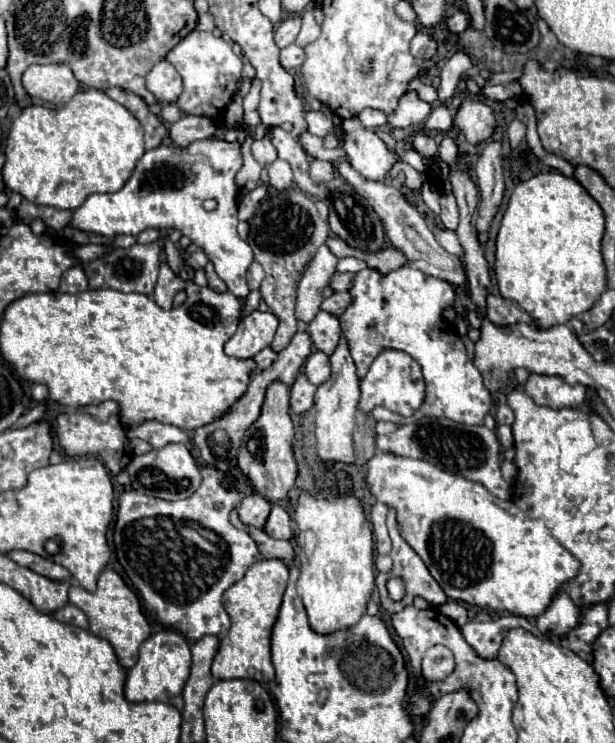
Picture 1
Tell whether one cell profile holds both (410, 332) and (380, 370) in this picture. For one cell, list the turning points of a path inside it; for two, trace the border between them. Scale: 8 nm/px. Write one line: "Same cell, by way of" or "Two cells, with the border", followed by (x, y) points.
Two cells, with the border (360, 378), (366, 375), (373, 359), (384, 348), (397, 348), (412, 355), (413, 359), (417, 360), (417, 363), (421, 366), (424, 379)

